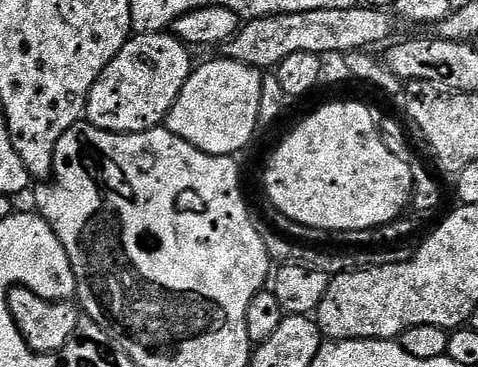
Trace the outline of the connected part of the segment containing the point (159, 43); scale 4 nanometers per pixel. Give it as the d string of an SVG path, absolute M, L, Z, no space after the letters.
M167 31L133 35L94 82L84 107L83 119L103 132L148 132L151 128L161 127L192 73L194 61L188 52L191 52L189 45Z

